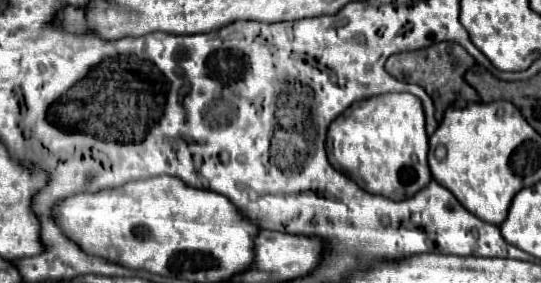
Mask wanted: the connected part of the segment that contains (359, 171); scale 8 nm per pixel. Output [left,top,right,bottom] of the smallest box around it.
[326,94,432,200]

